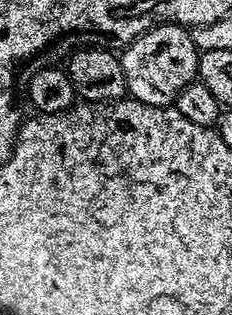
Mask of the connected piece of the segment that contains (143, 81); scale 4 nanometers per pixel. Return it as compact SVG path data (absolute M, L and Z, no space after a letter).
M156 24L138 38L123 45L119 53L122 62L122 74L126 78L127 95L138 102L146 102L146 106L162 106L167 108L175 105L178 94L186 90L186 86L197 79L200 70L201 50L196 48L191 31L182 24Z

